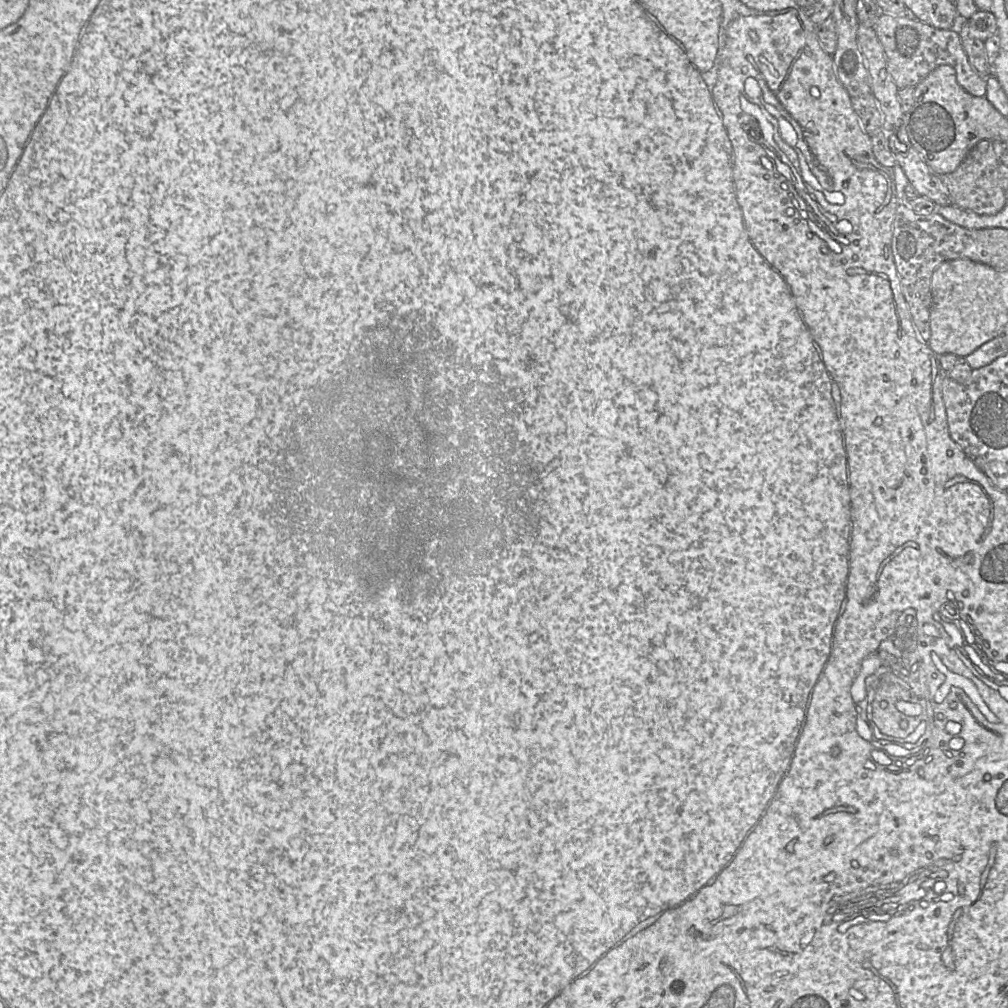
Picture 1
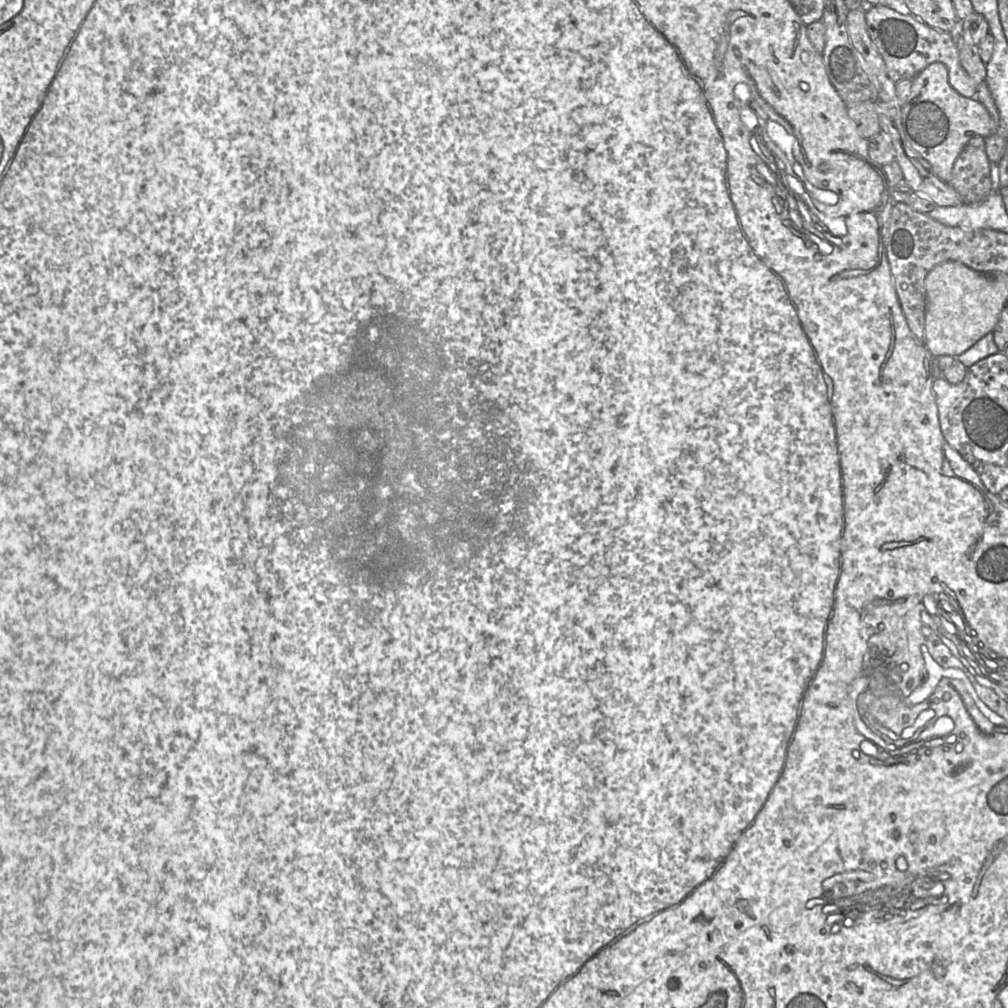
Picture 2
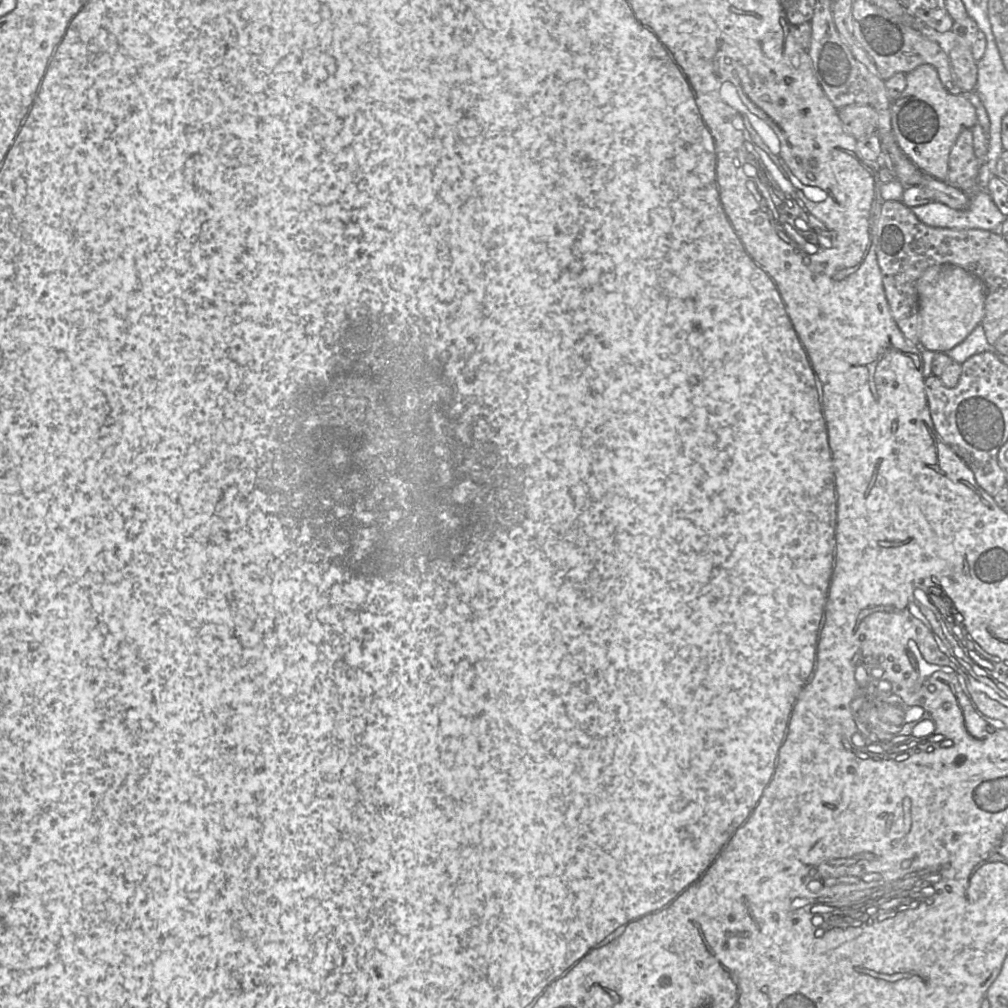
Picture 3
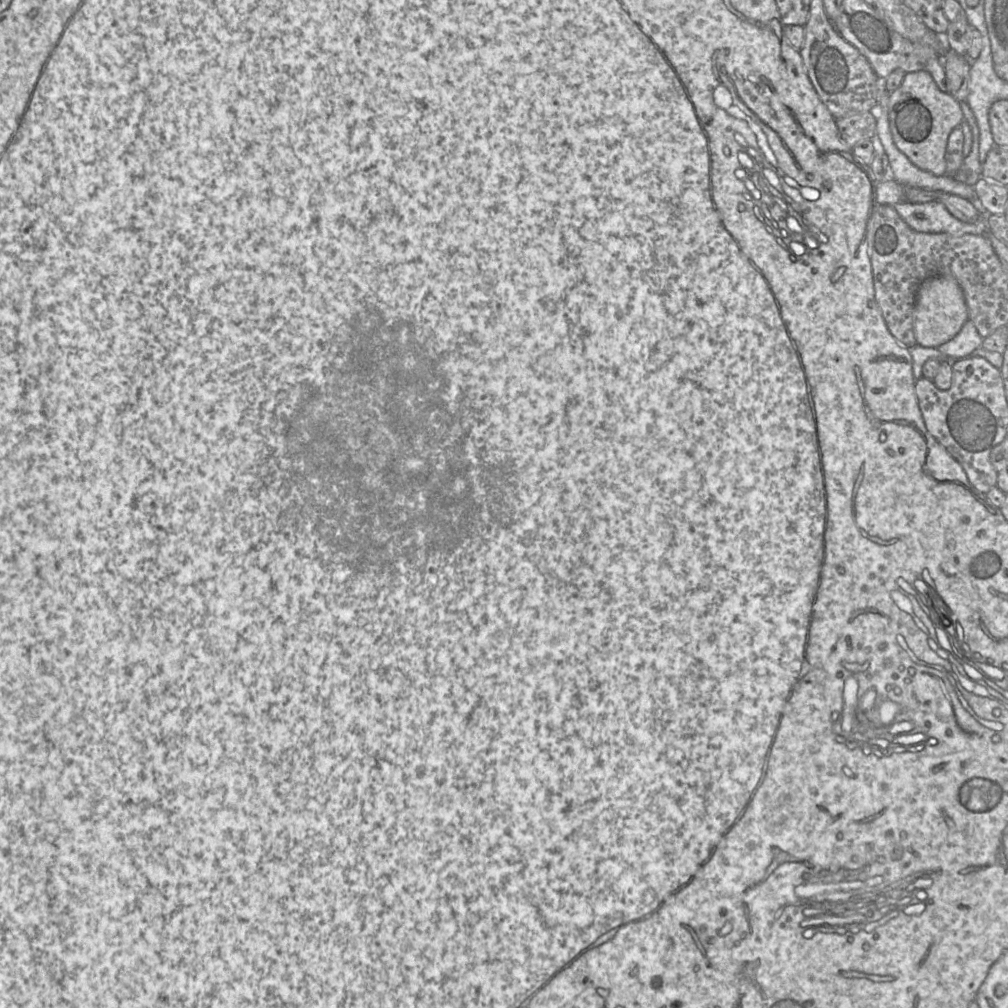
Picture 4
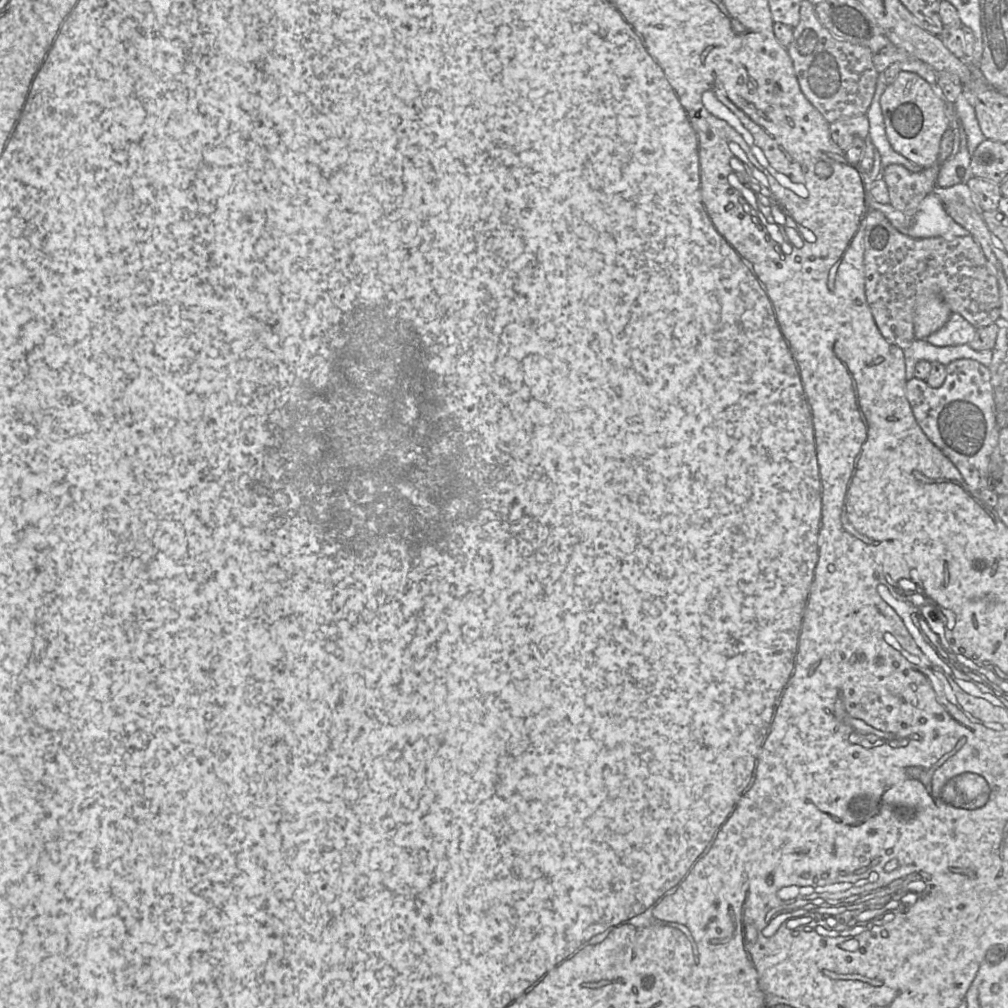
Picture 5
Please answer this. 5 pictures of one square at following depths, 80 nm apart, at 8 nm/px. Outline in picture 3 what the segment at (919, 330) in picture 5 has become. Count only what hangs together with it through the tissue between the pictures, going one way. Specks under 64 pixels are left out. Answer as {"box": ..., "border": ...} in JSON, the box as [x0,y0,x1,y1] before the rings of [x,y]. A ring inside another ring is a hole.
{"box":[916,264,986,353],"border":[[[939,264],[929,267],[916,284],[919,298],[920,340],[922,349],[936,353],[947,353],[960,344],[974,330],[981,325],[984,316],[986,290],[984,284],[973,274],[952,264]]]}

